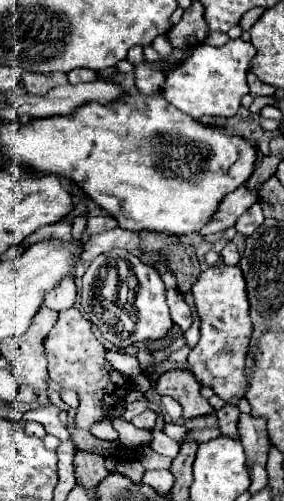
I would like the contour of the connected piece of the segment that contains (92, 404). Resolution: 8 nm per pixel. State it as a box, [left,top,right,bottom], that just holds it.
[44,308,128,430]

